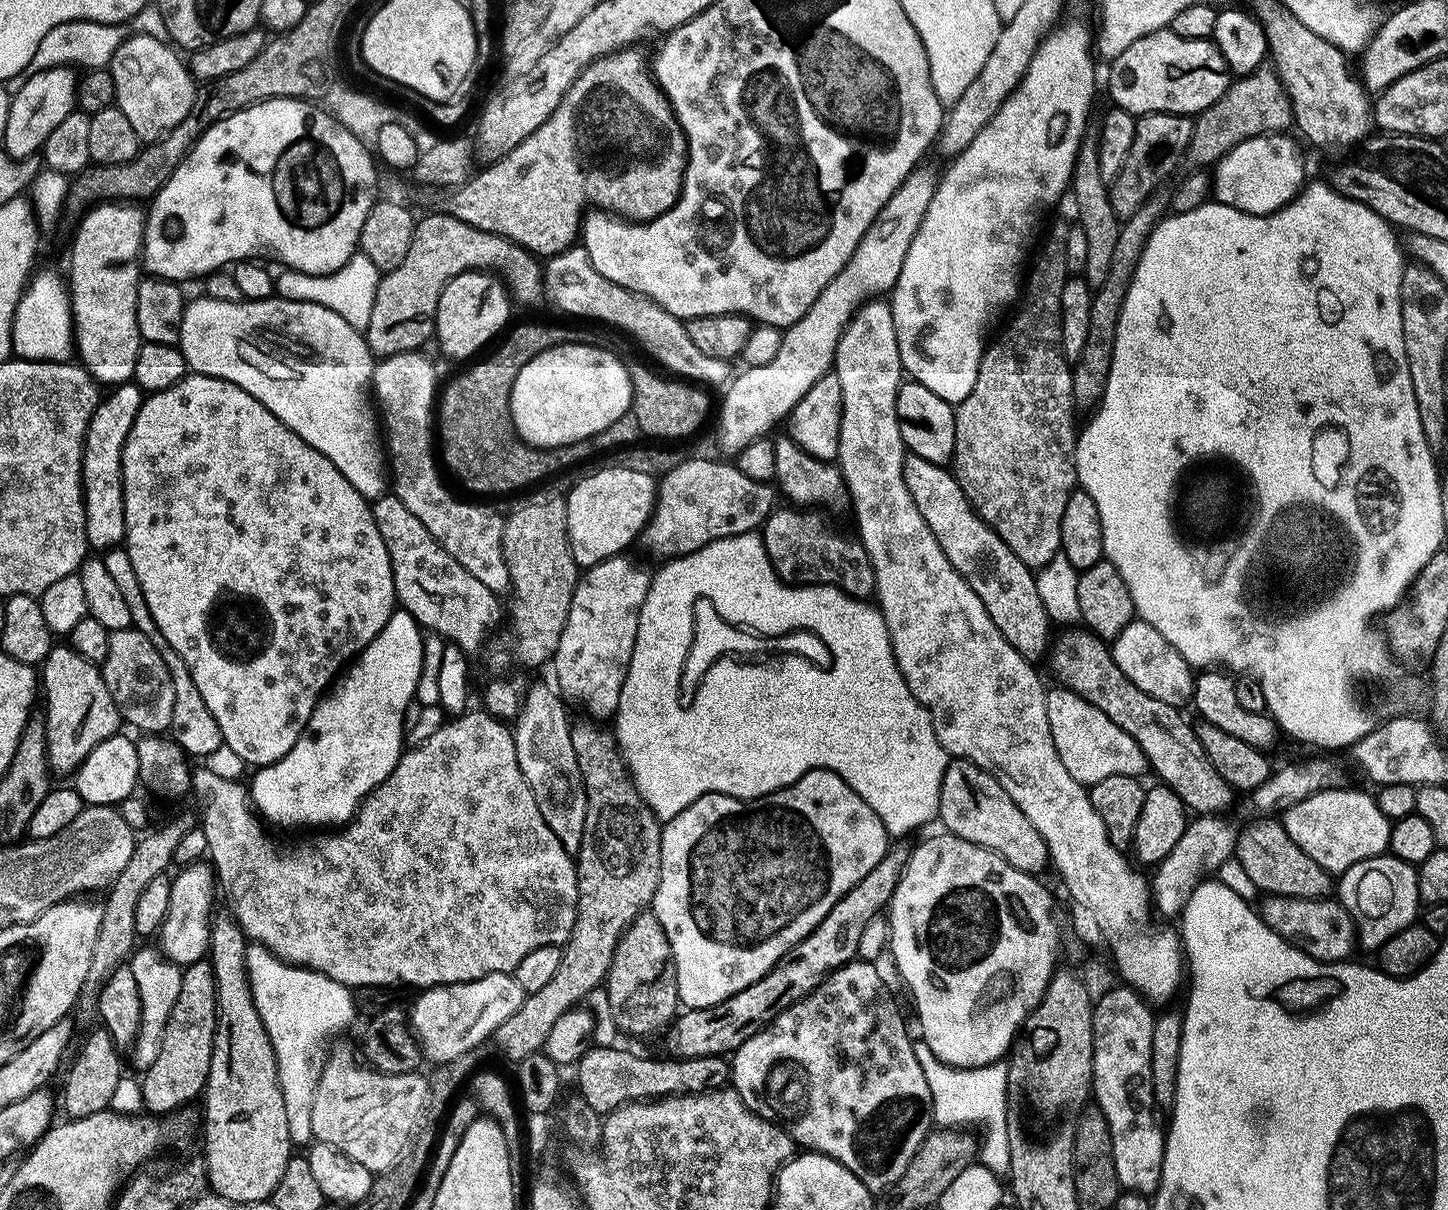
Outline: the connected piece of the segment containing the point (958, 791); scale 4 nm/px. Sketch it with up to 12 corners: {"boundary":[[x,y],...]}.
{"boundary":[[953,759],[938,820],[1040,878],[1048,843],[988,772]]}

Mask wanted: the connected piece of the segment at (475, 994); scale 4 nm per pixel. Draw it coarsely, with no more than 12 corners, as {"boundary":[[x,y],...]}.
{"boundary":[[515,975],[425,991],[410,1012],[439,1066],[522,1010]]}

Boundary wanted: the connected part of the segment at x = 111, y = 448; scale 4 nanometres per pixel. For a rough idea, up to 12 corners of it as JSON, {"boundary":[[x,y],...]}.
{"boundary":[[137,384],[101,399],[84,443],[86,534],[126,540],[124,451],[146,399]]}

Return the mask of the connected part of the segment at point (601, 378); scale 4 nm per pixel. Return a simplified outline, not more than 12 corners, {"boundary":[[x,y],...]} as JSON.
{"boundary":[[564,344],[518,374],[512,427],[569,447],[632,411],[628,365]]}

